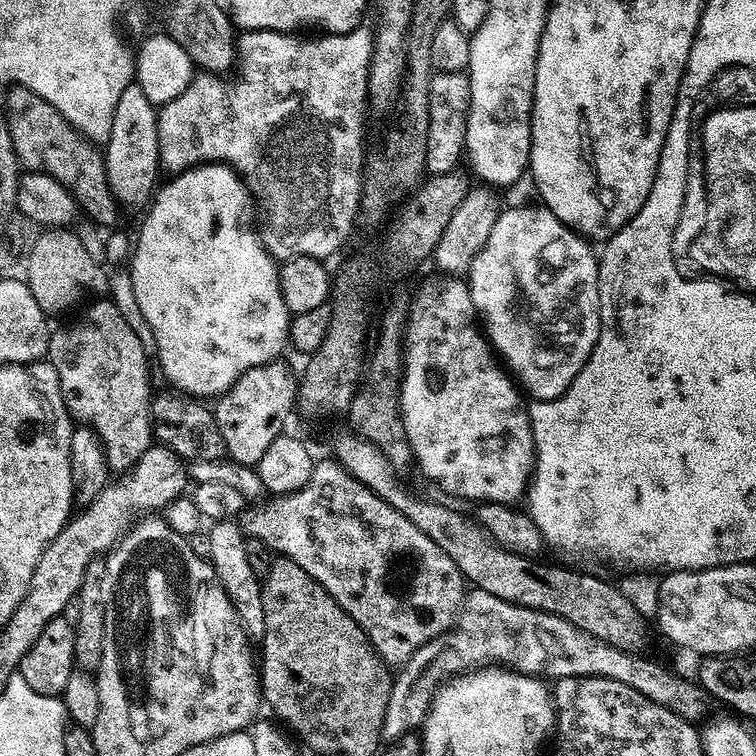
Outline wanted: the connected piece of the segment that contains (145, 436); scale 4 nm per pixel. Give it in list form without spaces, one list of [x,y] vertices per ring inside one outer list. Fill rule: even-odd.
[[[100,298],[92,304],[73,324],[58,327],[51,333],[47,359],[58,370],[60,389],[68,414],[77,425],[87,426],[96,432],[113,473],[123,474],[133,468],[154,444],[152,426],[152,376],[148,373],[149,353],[138,342],[138,334],[130,330],[126,318],[118,314],[118,306],[111,299]]]

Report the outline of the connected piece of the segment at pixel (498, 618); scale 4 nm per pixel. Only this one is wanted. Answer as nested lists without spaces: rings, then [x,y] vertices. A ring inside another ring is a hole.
[[[473,587],[465,595],[454,626],[422,645],[408,663],[395,673],[390,690],[390,706],[386,706],[383,739],[391,742],[399,736],[415,733],[428,716],[428,706],[441,684],[487,662],[511,666],[517,672],[537,678],[605,676],[638,690],[638,694],[646,694],[646,698],[658,702],[658,706],[666,706],[666,710],[684,720],[700,722],[708,712],[708,691],[700,687],[695,679],[687,680],[663,668],[658,661],[647,660],[646,657],[644,654],[618,650],[554,614],[523,608]]]

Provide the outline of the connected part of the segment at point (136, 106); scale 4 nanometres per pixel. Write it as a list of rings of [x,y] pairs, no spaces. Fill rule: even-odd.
[[[136,82],[128,85],[118,100],[111,122],[110,134],[104,144],[104,165],[107,181],[117,203],[130,208],[143,209],[153,197],[160,175],[160,151],[158,150],[157,107],[144,94]]]

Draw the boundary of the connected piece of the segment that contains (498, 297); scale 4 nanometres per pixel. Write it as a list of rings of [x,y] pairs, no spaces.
[[[508,210],[501,211],[500,217],[498,218],[498,222],[496,223],[496,228],[494,230],[490,230],[490,238],[486,238],[486,246],[482,246],[482,250],[478,250],[478,254],[474,258],[474,262],[470,267],[468,267],[468,271],[466,273],[466,282],[472,290],[472,301],[474,302],[474,306],[478,310],[478,320],[482,325],[483,331],[486,333],[486,339],[489,344],[492,345],[497,357],[502,358],[503,363],[506,365],[507,371],[511,373],[513,377],[523,387],[526,389],[528,387],[527,395],[536,400],[551,400],[554,396],[561,396],[562,393],[570,386],[570,382],[574,382],[574,378],[576,377],[576,373],[582,370],[582,366],[585,362],[590,358],[590,354],[592,353],[592,345],[595,340],[598,338],[598,334],[600,333],[600,299],[598,298],[598,270],[600,269],[599,263],[594,259],[594,252],[592,256],[592,248],[593,245],[591,243],[586,242],[585,237],[575,233],[571,228],[563,227],[559,220],[555,219],[551,212],[547,210],[539,210],[540,212],[508,212]]]

